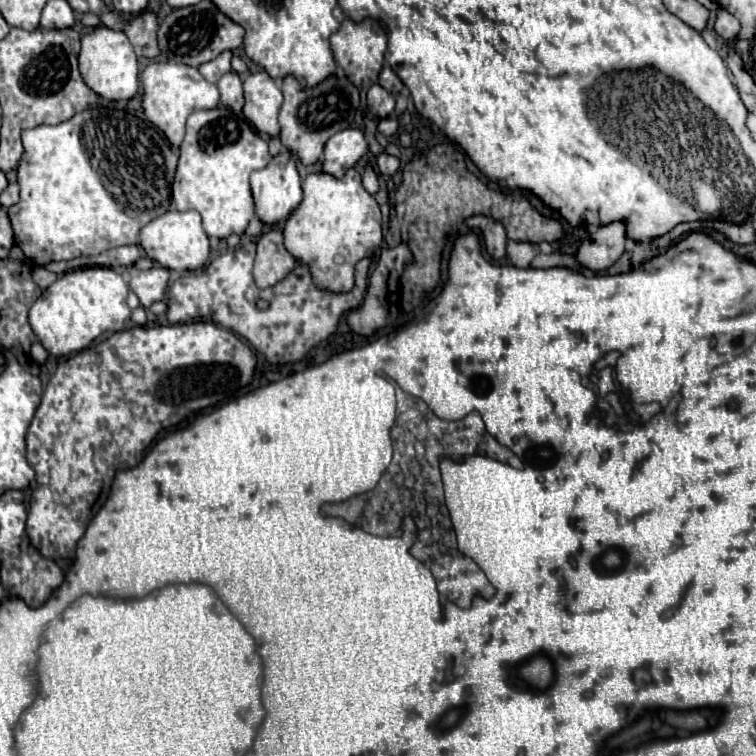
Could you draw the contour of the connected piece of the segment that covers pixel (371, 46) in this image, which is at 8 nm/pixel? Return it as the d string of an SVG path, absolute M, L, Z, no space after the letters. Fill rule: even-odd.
M344 20L338 28L338 32L334 32L330 36L330 46L332 46L332 54L336 64L344 70L346 78L356 86L372 86L378 82L378 74L382 70L384 64L384 52L386 52L386 34L380 28L380 24L376 24L374 20L364 20L360 24L352 22L352 20Z

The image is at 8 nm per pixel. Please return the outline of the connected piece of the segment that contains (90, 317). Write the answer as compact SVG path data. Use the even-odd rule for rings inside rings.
M94 266L94 268L72 270L72 272L66 272L64 276L60 276L54 284L50 284L42 292L42 296L34 302L34 306L30 308L30 326L36 334L36 338L42 342L42 346L50 354L68 356L72 352L80 352L80 350L88 348L90 342L94 338L98 338L102 332L120 332L120 330L124 330L126 322L130 320L130 308L126 304L126 296L128 296L128 284L112 268Z

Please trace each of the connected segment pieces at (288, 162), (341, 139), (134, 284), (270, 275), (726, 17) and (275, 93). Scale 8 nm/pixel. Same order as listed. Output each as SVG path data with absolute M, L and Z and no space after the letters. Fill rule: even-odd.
M290 152L278 154L270 160L270 164L264 170L256 170L250 176L250 188L252 188L252 198L256 206L256 214L262 224L276 224L280 220L286 220L296 206L302 202L302 188L300 188L300 176L296 170L296 156ZM276 162L276 164L274 164Z
M342 130L336 132L324 146L322 172L334 178L342 178L348 168L352 168L368 150L368 142L362 130Z
M136 266L128 268L130 274L130 290L138 296L144 308L150 308L154 302L164 298L168 284L168 270L162 266L154 266L150 270L138 270Z
M264 232L258 240L258 254L254 264L254 280L258 288L270 288L282 282L294 268L296 260L282 244L282 232Z
M720 10L718 12L718 18L716 18L716 24L714 24L716 32L724 38L724 40L734 40L738 38L740 34L740 22L726 10Z
M256 72L244 80L244 118L266 136L278 136L278 112L282 108L282 92L278 84L266 74Z

